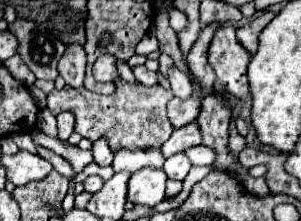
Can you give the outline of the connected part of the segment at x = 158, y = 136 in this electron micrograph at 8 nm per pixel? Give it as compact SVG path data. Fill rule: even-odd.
M121 78L115 80L115 92L111 96L101 96L101 94L95 94L95 92L89 92L85 88L71 88L71 86L65 86L63 90L53 90L49 96L47 96L47 108L51 112L73 112L77 122L75 122L75 132L81 134L83 138L89 138L91 142L99 140L99 138L105 138L109 142L109 148L113 152L121 150L121 148L127 148L127 150L147 150L147 148L159 148L165 144L165 140L171 136L173 128L169 124L169 118L167 118L167 112L165 112L165 106L167 102L173 98L173 92L171 90L165 90L163 86L155 84L151 88L147 86L141 86L141 84L129 84Z

